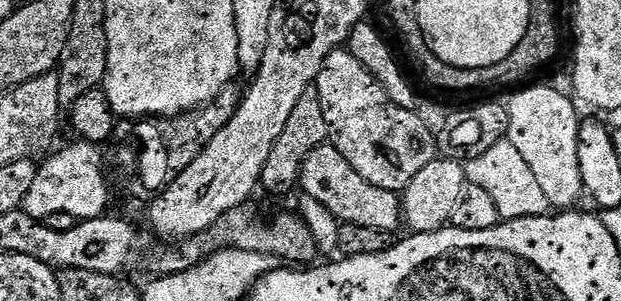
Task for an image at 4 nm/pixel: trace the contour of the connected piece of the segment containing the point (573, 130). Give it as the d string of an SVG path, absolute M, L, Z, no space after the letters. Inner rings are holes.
M533 85L507 101L510 115L509 140L527 161L531 175L538 181L550 206L565 211L583 197L585 184L579 171L578 106L557 89Z

